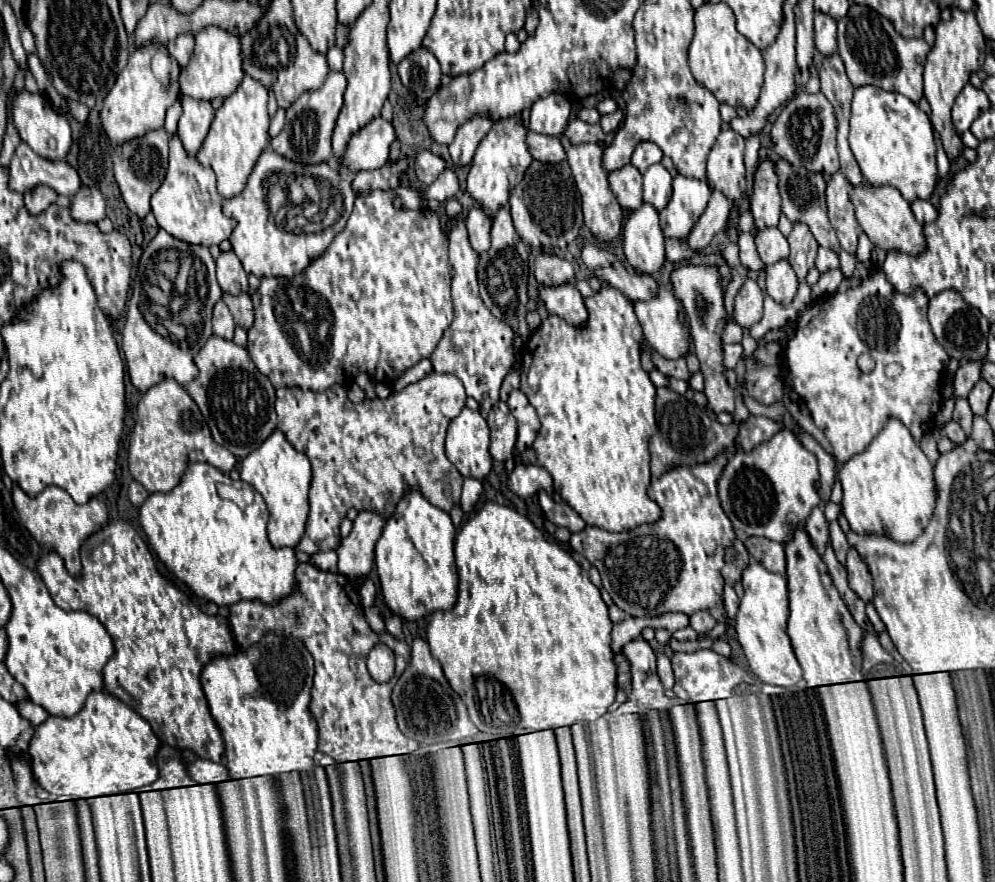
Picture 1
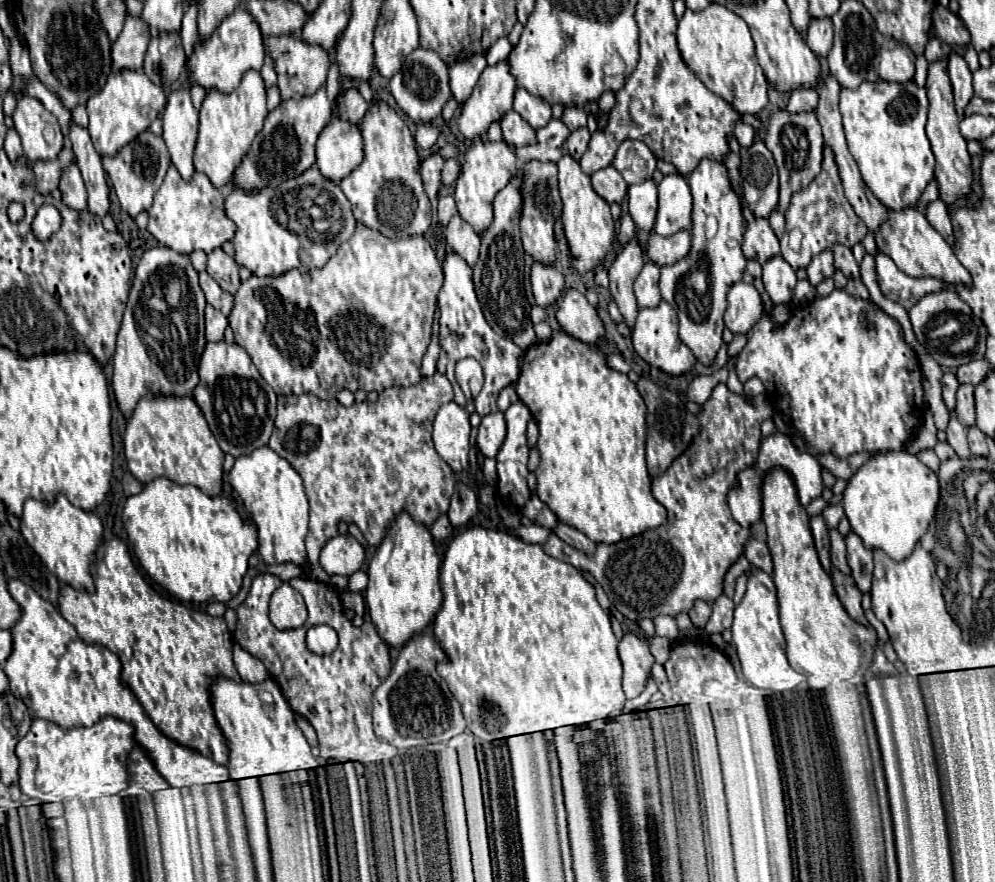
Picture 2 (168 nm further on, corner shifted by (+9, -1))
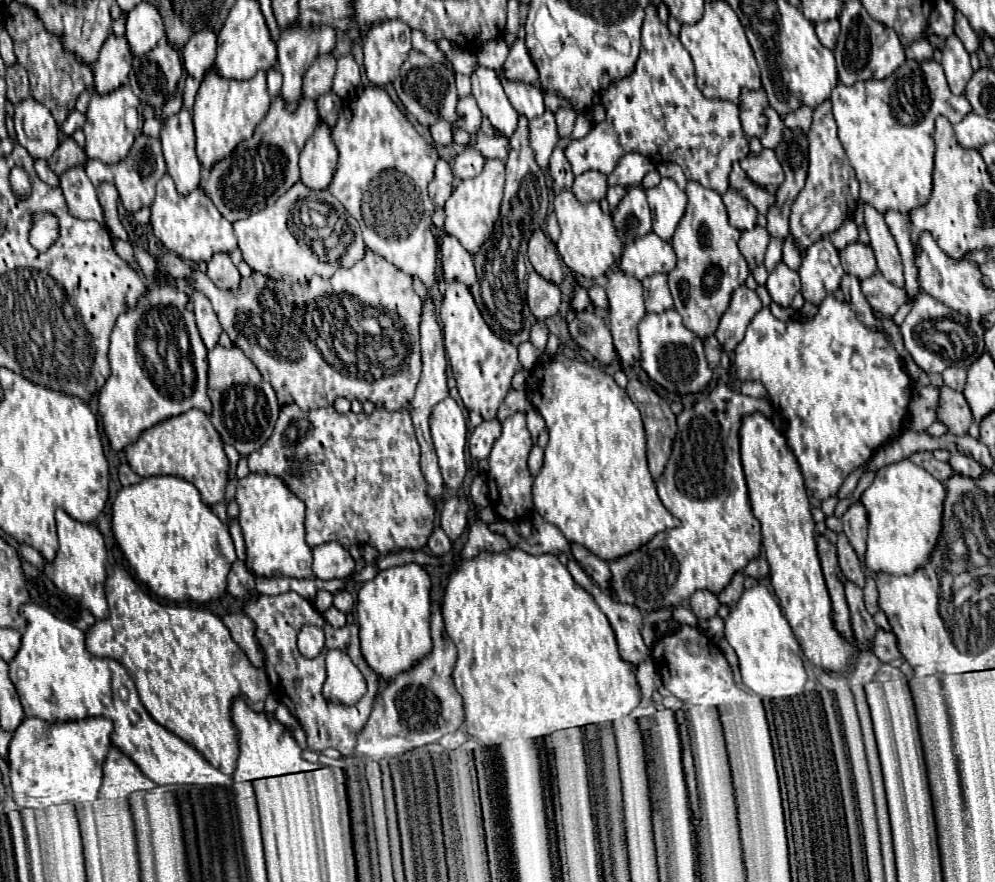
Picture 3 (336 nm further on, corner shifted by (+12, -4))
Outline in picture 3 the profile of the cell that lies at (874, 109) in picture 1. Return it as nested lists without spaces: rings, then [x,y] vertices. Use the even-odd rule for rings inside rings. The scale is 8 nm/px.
[[[907,60],[897,70],[897,74],[885,80],[855,82],[853,86],[845,86],[839,82],[831,92],[831,102],[839,126],[839,140],[861,184],[861,200],[877,208],[881,214],[885,214],[887,210],[911,212],[913,208],[919,208],[925,202],[929,202],[929,194],[933,190],[931,174],[933,174],[933,152],[935,152],[935,144],[933,144],[935,118],[949,116],[951,120],[961,122],[961,118],[965,118],[971,112],[969,100],[965,96],[951,94],[943,68],[935,60],[923,64]]]

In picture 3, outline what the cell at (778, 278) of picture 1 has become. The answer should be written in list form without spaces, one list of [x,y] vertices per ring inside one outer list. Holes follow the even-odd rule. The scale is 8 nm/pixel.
[[[779,262],[775,266],[775,270],[769,272],[769,278],[767,278],[765,286],[767,286],[769,296],[773,298],[773,302],[787,308],[791,304],[793,296],[799,292],[801,282],[799,282],[797,272],[791,272],[783,262]]]

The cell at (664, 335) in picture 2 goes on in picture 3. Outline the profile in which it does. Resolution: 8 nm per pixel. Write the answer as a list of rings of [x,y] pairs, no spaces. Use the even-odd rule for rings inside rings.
[[[677,310],[647,314],[639,322],[639,348],[641,348],[641,368],[649,374],[651,380],[661,384],[669,392],[675,394],[699,392],[709,384],[713,376],[705,360],[703,342],[683,326]]]

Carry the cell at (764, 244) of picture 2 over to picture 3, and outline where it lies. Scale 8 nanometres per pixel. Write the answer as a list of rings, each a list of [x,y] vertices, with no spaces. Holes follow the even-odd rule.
[[[755,226],[753,230],[741,232],[739,250],[745,256],[749,268],[755,268],[755,266],[761,266],[763,264],[763,256],[765,256],[769,238],[771,236],[769,236],[767,228],[761,228],[761,226]]]

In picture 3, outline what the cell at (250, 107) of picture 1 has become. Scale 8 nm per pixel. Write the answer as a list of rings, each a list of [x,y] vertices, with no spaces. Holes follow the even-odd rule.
[[[209,70],[201,82],[201,88],[195,98],[193,124],[197,136],[197,158],[205,170],[211,170],[221,158],[227,158],[237,144],[253,136],[255,126],[263,120],[271,106],[267,94],[265,72],[257,72],[251,80],[225,80],[219,78],[215,70]]]

